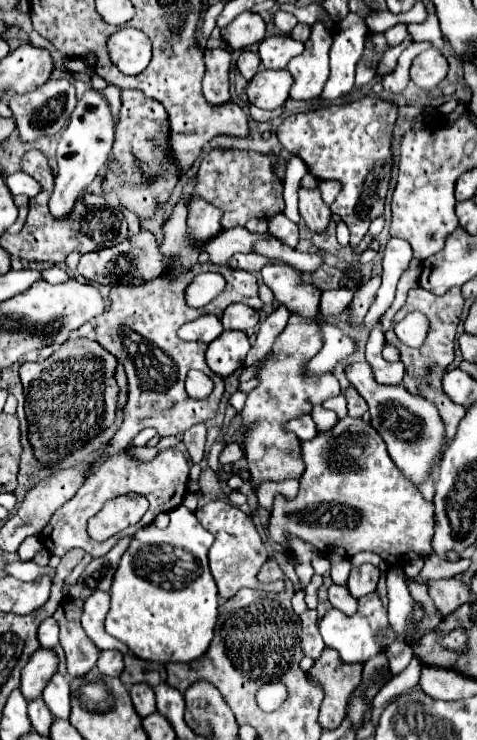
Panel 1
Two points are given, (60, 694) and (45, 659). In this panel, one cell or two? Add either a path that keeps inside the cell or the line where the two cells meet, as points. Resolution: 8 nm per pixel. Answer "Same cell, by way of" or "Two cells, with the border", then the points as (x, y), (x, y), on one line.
Two cells, with the border (41, 698), (44, 689), (46, 688), (46, 685), (50, 682), (50, 679), (52, 679), (52, 677), (58, 672)

